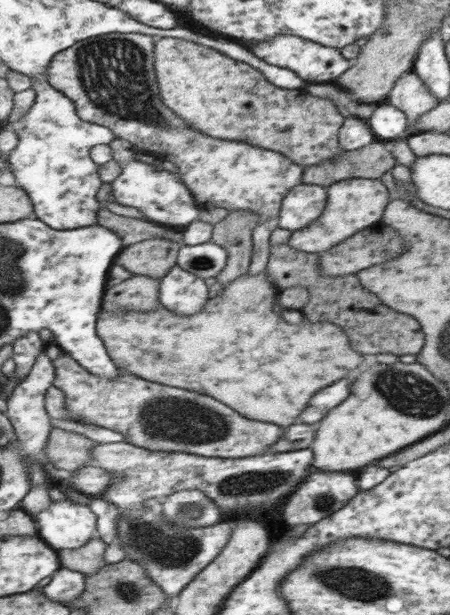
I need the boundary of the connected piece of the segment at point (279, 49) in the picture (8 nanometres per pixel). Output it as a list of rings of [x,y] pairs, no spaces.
[[[280,35],[280,39],[272,39],[272,43],[258,43],[250,47],[250,51],[270,65],[293,71],[296,76],[310,84],[334,82],[339,75],[346,73],[352,64],[352,61],[344,59],[336,47],[324,47],[319,43],[296,37],[296,35]]]

